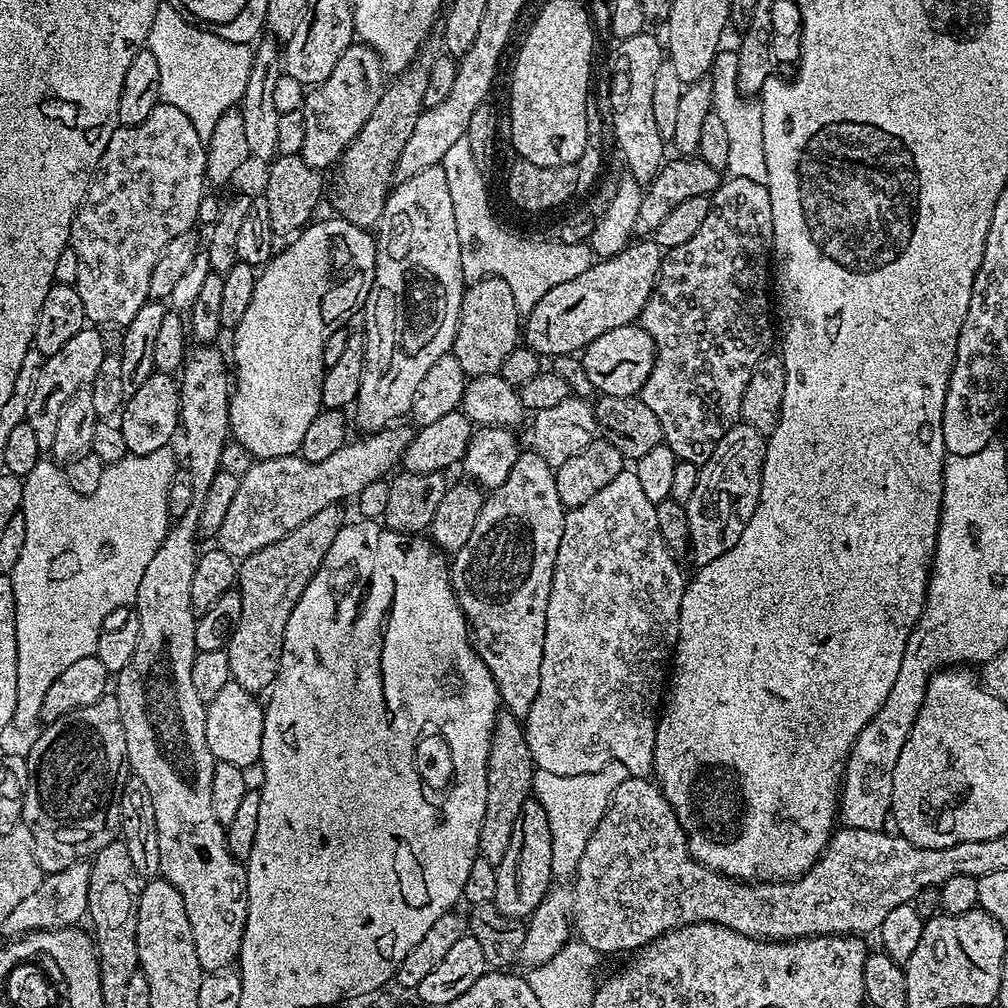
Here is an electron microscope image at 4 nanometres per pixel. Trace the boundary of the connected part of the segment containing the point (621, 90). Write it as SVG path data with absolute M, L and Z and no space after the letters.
M643 30L633 37L621 39L612 52L612 77L608 80L608 104L612 107L612 132L616 135L616 144L624 155L624 160L630 176L641 186L646 186L660 172L660 165L665 163L664 148L666 142L658 134L658 126L654 123L654 70L662 59L662 44L651 36L648 30Z

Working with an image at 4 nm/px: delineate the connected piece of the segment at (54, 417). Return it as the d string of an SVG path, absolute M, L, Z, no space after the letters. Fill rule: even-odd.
M86 326L58 350L58 354L47 357L44 365L38 370L37 381L34 382L33 392L30 394L29 408L26 422L34 429L34 435L41 450L51 449L57 429L58 414L66 400L79 388L87 388L98 374L98 368L106 353L104 340L97 329Z

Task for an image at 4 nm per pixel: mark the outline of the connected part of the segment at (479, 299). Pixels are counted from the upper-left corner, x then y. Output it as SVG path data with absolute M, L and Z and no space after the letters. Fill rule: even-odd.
M486 274L481 280L473 280L465 287L460 317L456 327L456 337L452 343L451 355L462 362L465 377L490 376L499 373L502 362L506 362L506 354L514 350L522 340L522 309L514 298L514 290L498 275Z

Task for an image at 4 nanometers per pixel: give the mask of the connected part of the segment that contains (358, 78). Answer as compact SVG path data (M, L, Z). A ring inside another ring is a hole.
M363 42L352 43L342 58L338 58L338 66L330 70L330 78L315 85L304 97L302 111L306 131L300 151L301 158L315 168L331 169L362 130L366 118L374 114L374 106L378 106L385 87L386 73L379 54Z

